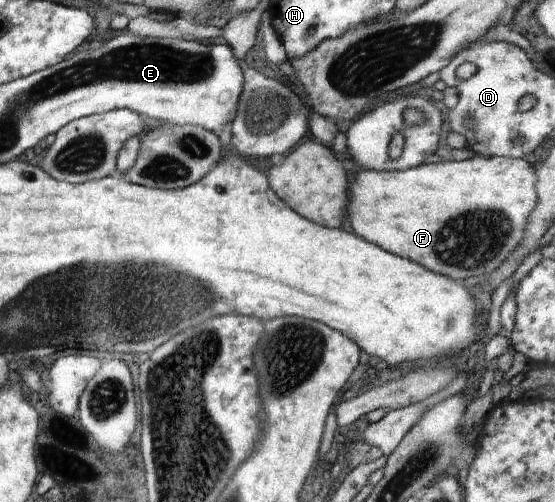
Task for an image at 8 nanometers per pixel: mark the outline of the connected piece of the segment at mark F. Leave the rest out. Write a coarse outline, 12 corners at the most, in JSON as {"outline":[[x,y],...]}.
{"outline":[[526,160],[362,169],[353,234],[460,283],[536,207]]}

